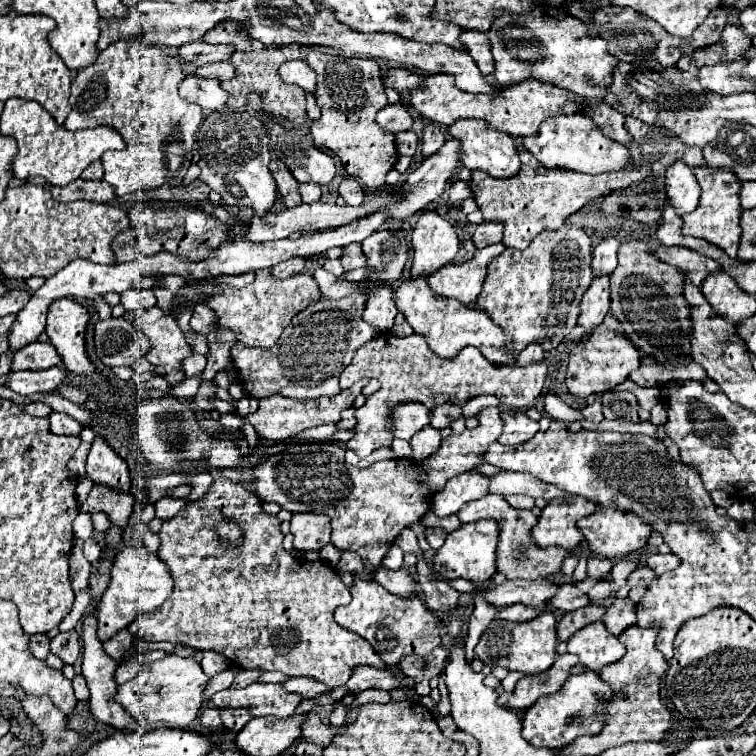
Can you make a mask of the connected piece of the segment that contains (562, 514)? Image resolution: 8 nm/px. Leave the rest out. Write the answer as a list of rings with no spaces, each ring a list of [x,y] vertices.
[[[568,495],[560,497],[556,501],[550,501],[542,515],[538,517],[538,523],[532,527],[532,539],[540,547],[562,547],[566,551],[574,551],[584,535],[578,531],[576,521],[582,517],[588,517],[596,511],[596,505],[590,503],[584,497]]]

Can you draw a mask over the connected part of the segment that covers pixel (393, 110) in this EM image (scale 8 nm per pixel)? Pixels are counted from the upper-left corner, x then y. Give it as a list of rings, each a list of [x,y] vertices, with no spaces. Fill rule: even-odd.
[[[396,101],[394,105],[386,105],[382,111],[378,111],[376,123],[390,133],[400,133],[400,131],[408,131],[414,119],[410,115],[410,109],[402,101]]]

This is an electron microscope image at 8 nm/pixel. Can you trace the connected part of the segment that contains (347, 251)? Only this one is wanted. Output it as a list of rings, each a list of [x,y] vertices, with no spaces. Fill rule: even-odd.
[[[356,243],[356,245],[346,245],[346,247],[342,247],[340,263],[342,263],[344,271],[354,271],[354,269],[366,267],[366,255],[364,255],[364,251],[362,251],[360,243]]]

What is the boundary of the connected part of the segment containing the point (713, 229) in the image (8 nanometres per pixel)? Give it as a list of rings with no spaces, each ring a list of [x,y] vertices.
[[[700,165],[694,167],[694,175],[698,179],[698,185],[702,187],[702,195],[700,195],[700,203],[692,213],[682,215],[682,233],[684,235],[694,235],[694,237],[702,237],[710,243],[714,243],[716,247],[724,249],[730,257],[736,257],[738,251],[738,243],[740,243],[740,215],[742,215],[742,205],[740,205],[740,189],[742,183],[738,181],[736,173],[724,167],[710,167],[710,165]]]

